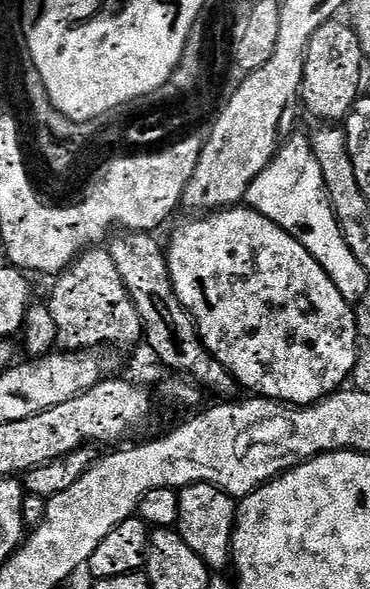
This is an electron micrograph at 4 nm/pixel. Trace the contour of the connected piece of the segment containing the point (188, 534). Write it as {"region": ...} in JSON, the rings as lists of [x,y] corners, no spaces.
{"region":[[[210,483],[187,485],[185,489],[179,490],[179,495],[178,519],[174,528],[177,533],[182,535],[186,547],[192,548],[194,555],[198,555],[198,559],[202,559],[202,563],[206,563],[208,568],[213,571],[229,568],[232,559],[232,532],[236,526],[237,502],[230,494],[223,493],[221,489],[214,487]]]}

